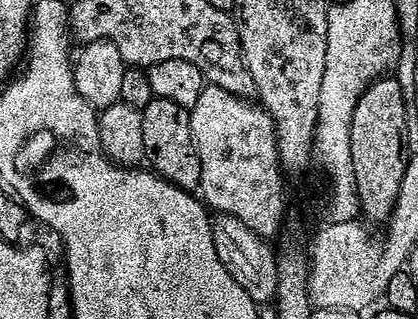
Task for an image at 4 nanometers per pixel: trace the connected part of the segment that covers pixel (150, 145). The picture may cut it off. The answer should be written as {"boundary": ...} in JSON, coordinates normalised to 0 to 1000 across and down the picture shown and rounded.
{"boundary":[[[368,301],[342,342],[337,401],[347,420],[347,505],[354,520],[404,574],[450,599],[474,596],[481,574],[481,498],[462,448],[457,345],[414,310]]]}

